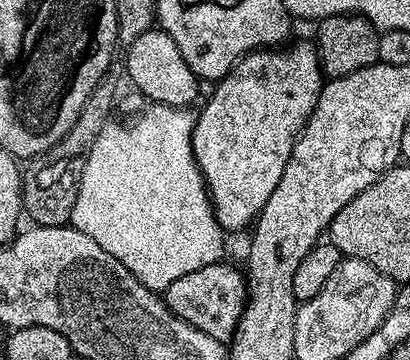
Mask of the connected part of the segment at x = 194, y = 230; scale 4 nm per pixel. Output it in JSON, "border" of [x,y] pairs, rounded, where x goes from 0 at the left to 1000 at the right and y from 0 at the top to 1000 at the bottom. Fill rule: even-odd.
{"border":[[[385,286],[361,292],[361,300],[324,342],[283,339],[266,336],[259,344],[249,369],[239,369],[239,392],[229,392],[229,403],[220,414],[220,436],[210,447],[205,478],[195,494],[195,522],[190,547],[180,558],[171,619],[200,647],[210,647],[210,658],[220,658],[220,669],[239,669],[239,681],[249,681],[249,692],[259,692],[259,703],[268,703],[268,714],[298,725],[298,736],[307,736],[307,747],[317,747],[317,758],[327,758],[332,778],[346,792],[356,792],[356,803],[395,814],[415,789],[434,781],[434,769],[454,769],[454,758],[473,758],[473,747],[522,736],[549,717],[546,661],[551,661],[551,644],[527,611],[527,589],[517,581],[507,517],[498,511],[498,483],[488,478],[488,461],[478,456],[478,439],[468,422],[468,372],[478,344],[478,319],[454,297],[417,297]]]}

